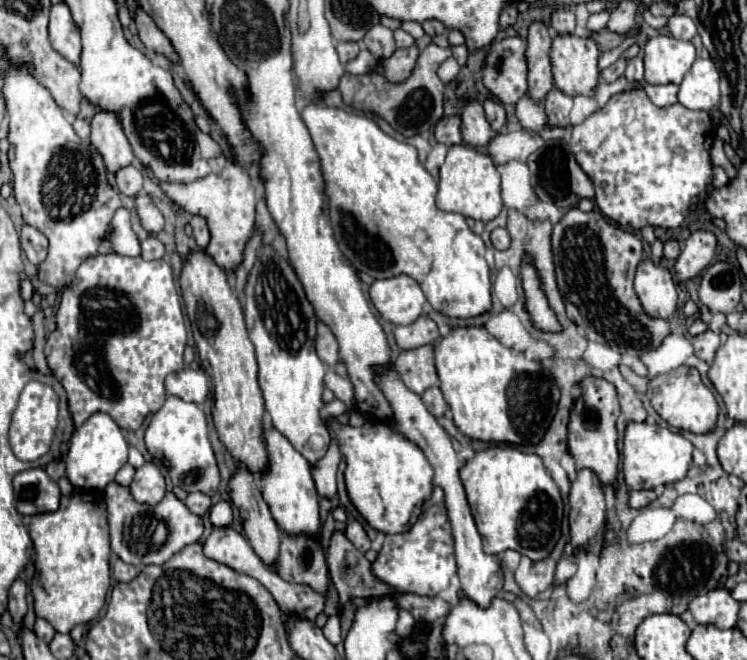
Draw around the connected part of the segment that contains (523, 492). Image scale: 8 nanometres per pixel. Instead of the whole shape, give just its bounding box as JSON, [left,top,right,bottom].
[461,446,563,562]

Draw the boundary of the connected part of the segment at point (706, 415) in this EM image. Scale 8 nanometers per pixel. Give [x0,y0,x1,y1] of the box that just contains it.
[647,366,717,434]

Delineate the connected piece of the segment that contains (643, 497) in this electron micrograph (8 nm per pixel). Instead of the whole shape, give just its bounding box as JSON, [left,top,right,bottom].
[629,490,657,508]

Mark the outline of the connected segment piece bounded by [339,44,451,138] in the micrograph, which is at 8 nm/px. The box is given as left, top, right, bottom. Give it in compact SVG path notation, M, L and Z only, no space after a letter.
M429 44L421 54L419 60L409 74L405 82L389 82L383 74L371 72L363 76L353 76L353 74L343 74L339 92L343 96L345 106L351 106L355 110L369 110L377 116L381 116L393 130L397 130L401 136L411 138L411 136L423 136L429 138L433 132L433 126L441 120L443 116L443 92L445 84L437 76L437 68L441 66L443 60L451 56L451 48L441 48L437 44Z

